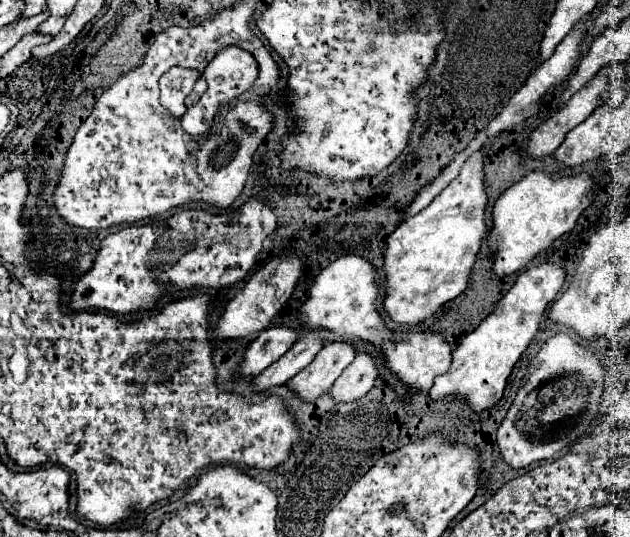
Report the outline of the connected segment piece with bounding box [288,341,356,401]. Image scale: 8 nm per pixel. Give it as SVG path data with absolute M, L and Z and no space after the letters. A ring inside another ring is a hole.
M348 341L326 343L314 357L314 361L308 367L304 367L298 375L294 375L288 381L288 385L304 401L312 401L334 385L342 371L352 363L352 357L356 357L356 349L352 343Z

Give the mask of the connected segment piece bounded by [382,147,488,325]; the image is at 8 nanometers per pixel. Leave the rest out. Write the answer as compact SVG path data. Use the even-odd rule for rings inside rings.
M484 147L464 163L460 175L444 187L428 207L420 213L408 217L398 225L398 229L388 237L388 249L384 255L384 277L386 279L386 299L384 309L388 315L402 325L418 325L432 313L436 313L446 301L458 297L466 287L476 261L476 253L482 247L482 239L488 231L486 227L486 205L488 195L484 187Z

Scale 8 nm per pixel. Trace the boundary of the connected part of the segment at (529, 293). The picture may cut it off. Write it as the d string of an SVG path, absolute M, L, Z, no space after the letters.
M548 261L522 271L514 287L498 301L496 309L486 319L482 319L472 333L468 333L460 341L460 345L454 351L450 371L434 379L430 399L434 401L454 395L466 399L474 411L484 411L492 407L502 397L514 365L534 339L548 303L558 295L564 281L566 281L564 263Z

